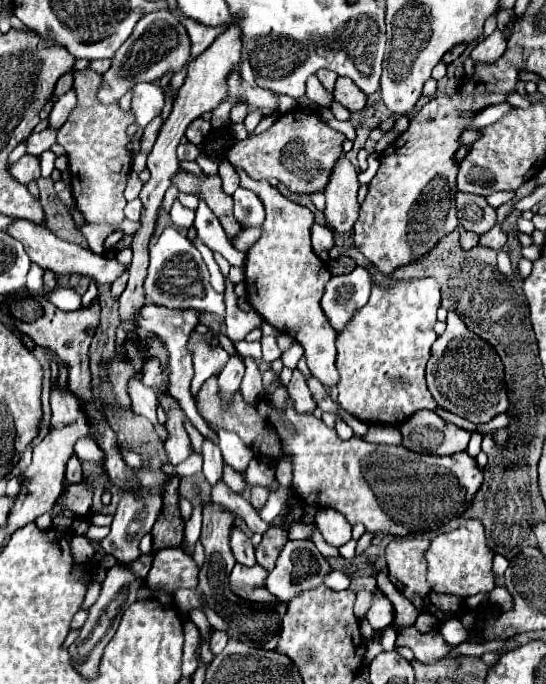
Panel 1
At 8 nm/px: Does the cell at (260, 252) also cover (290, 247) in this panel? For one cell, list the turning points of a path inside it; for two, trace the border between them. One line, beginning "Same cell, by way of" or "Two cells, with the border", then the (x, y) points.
Same cell, by way of (265, 251)

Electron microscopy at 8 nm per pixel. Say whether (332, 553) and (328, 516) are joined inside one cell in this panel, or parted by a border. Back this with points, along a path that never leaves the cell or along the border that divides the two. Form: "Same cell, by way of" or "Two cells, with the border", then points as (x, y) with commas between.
Two cells, with the border (316, 526), (320, 529), (320, 532), (322, 533), (324, 540), (326, 540), (326, 542), (330, 544), (330, 546), (338, 547)

